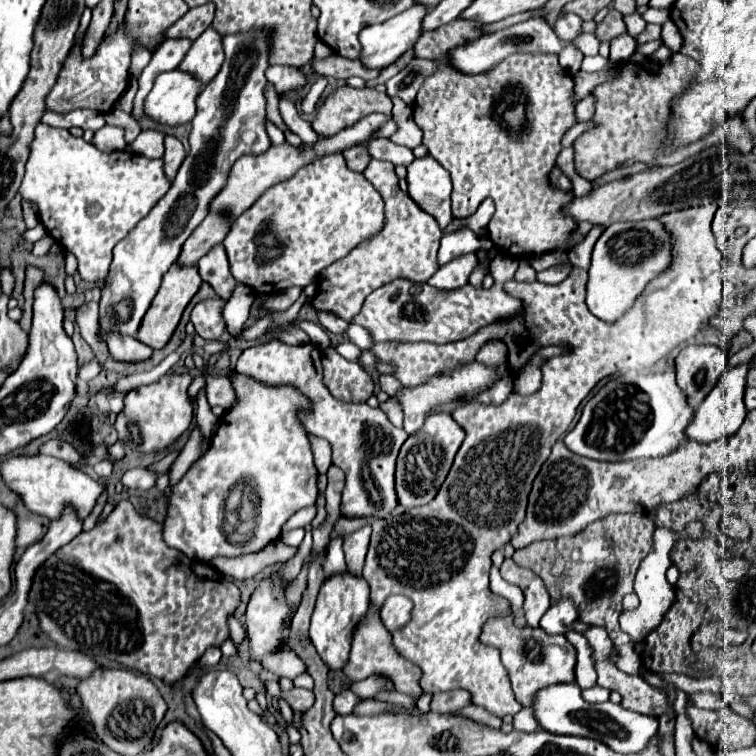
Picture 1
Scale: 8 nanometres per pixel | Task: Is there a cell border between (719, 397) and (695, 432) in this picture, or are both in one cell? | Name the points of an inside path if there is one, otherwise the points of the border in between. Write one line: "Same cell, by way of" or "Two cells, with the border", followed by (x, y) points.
Same cell, by way of (703, 414)

